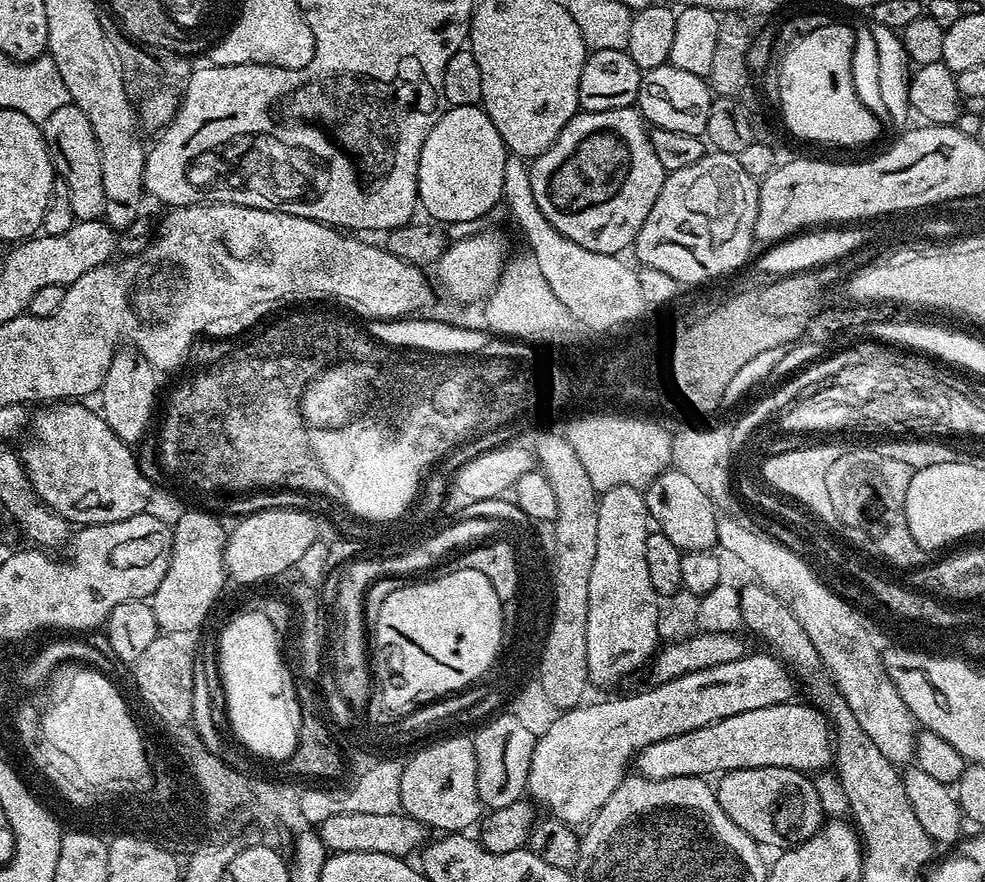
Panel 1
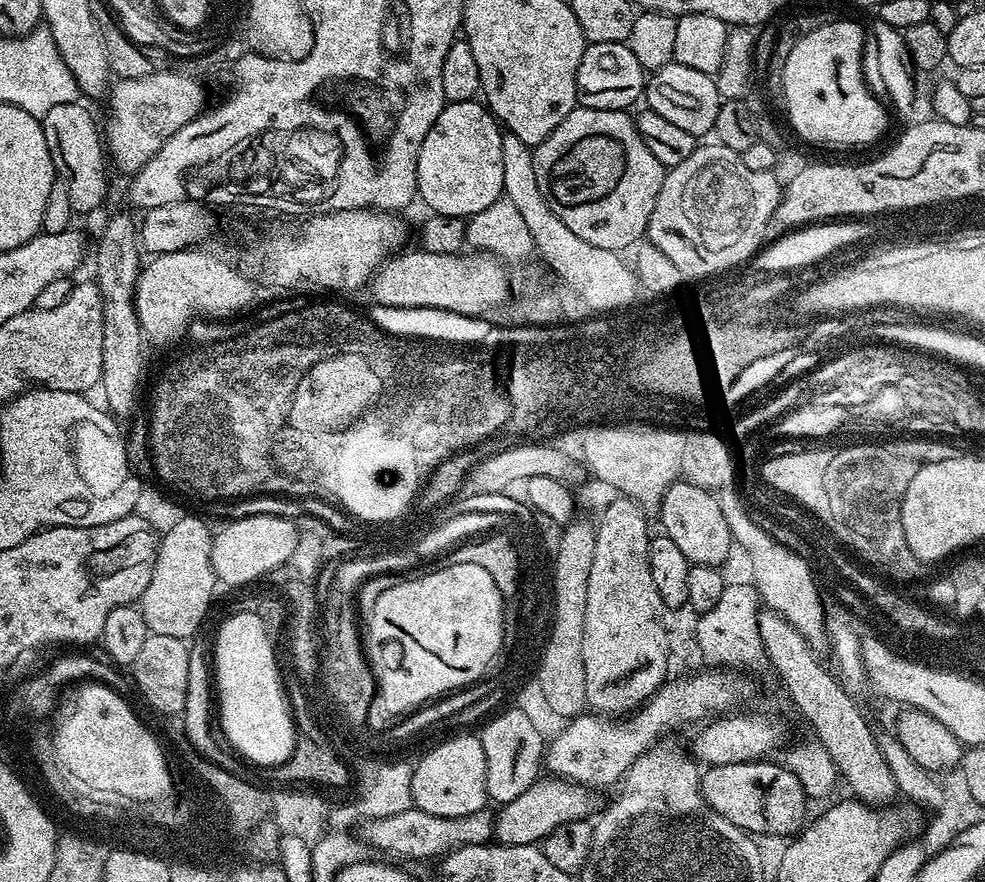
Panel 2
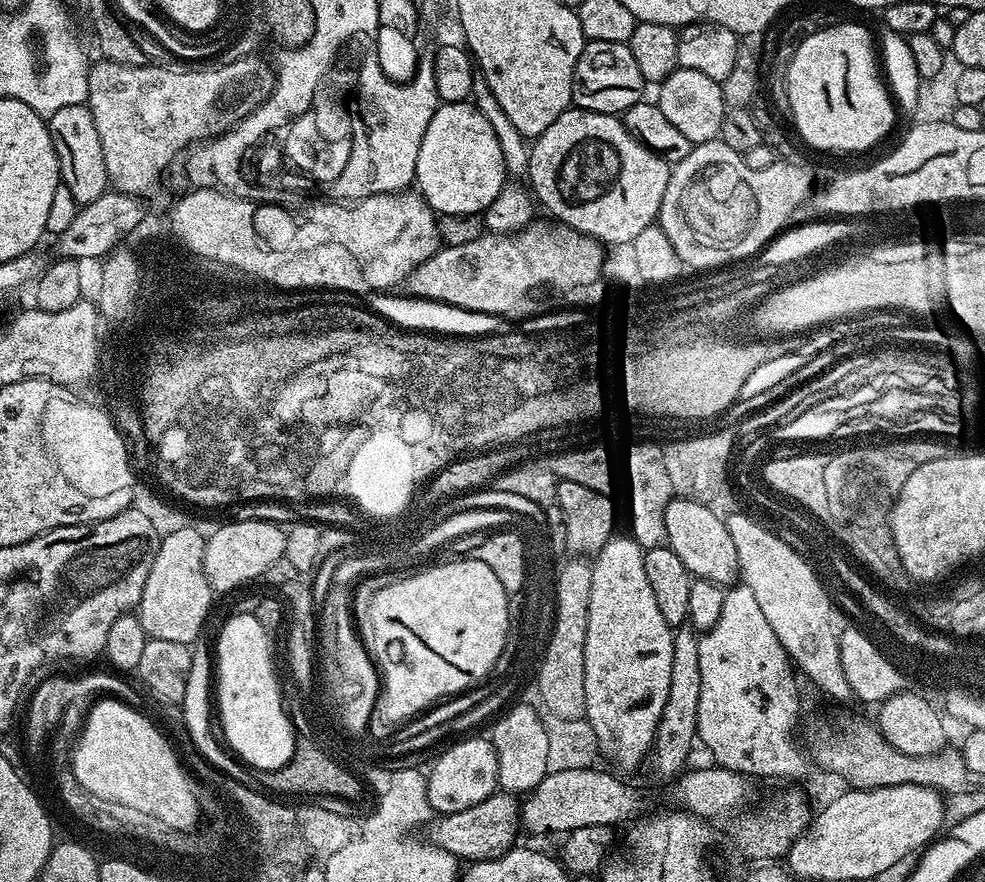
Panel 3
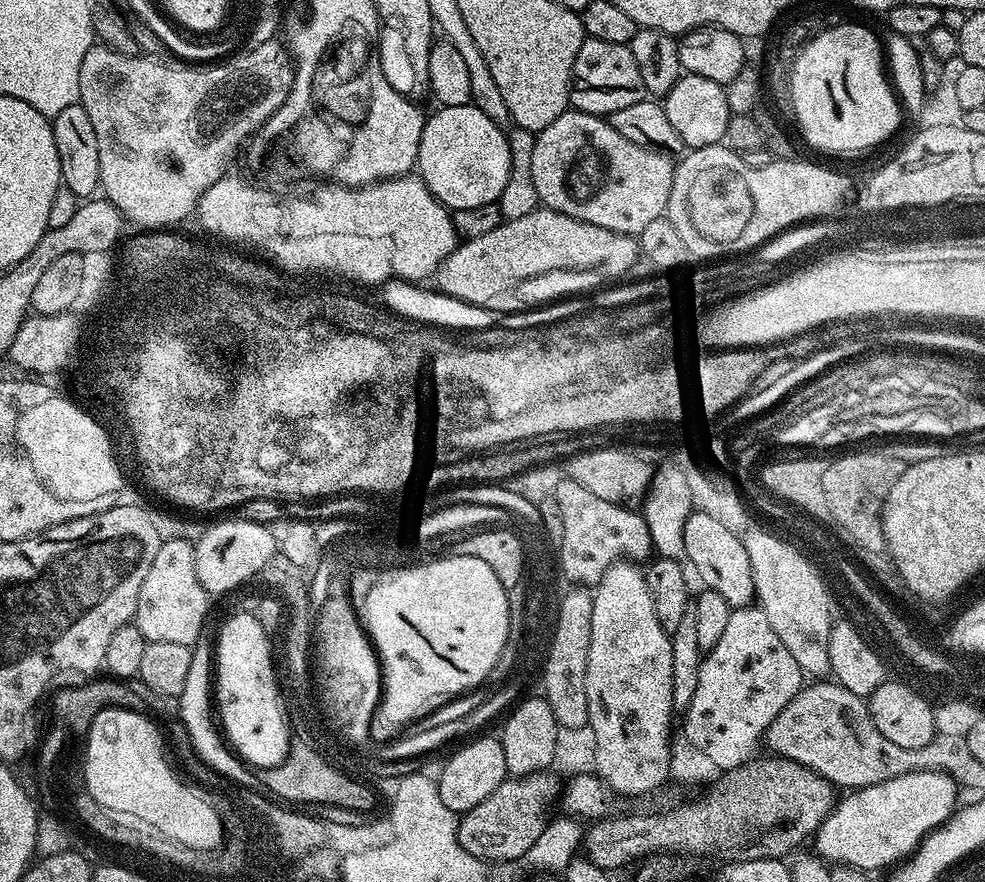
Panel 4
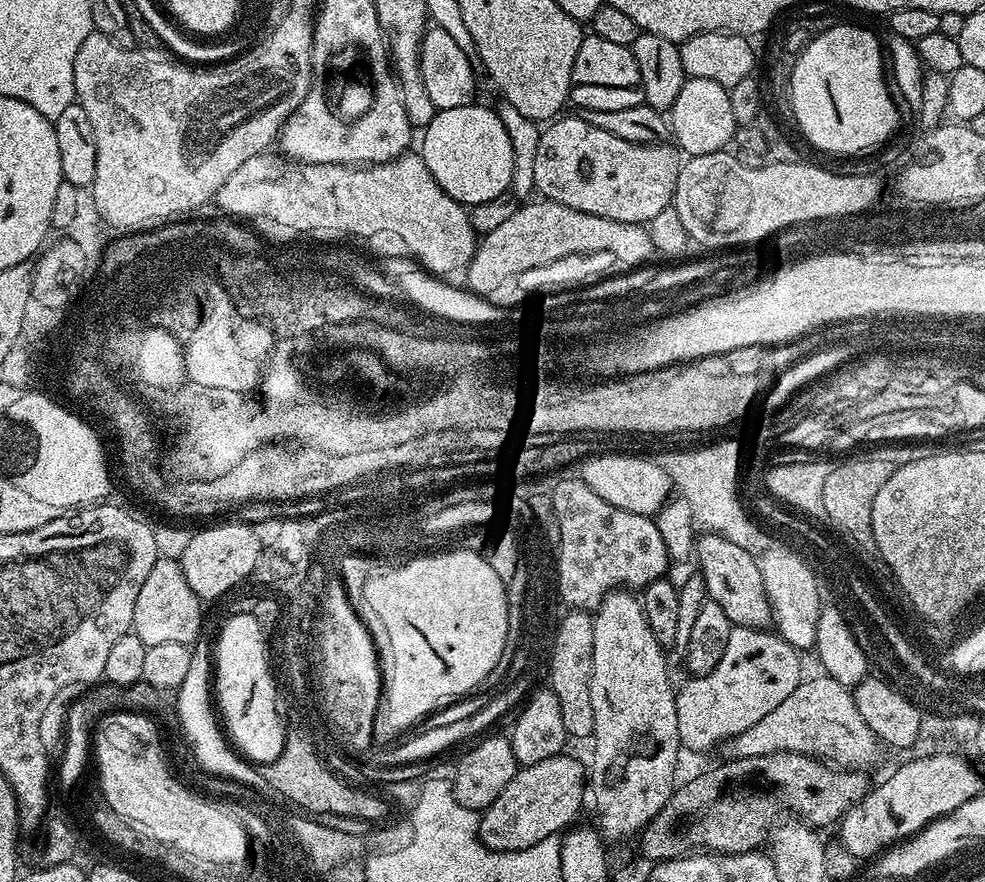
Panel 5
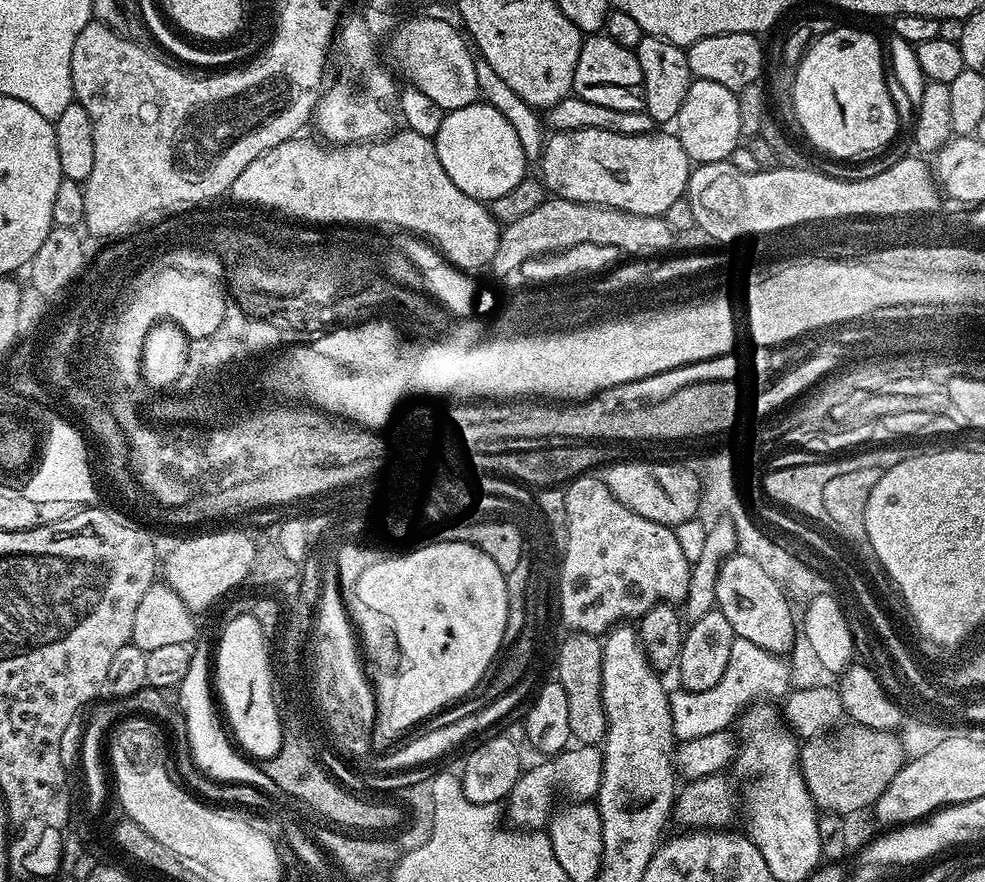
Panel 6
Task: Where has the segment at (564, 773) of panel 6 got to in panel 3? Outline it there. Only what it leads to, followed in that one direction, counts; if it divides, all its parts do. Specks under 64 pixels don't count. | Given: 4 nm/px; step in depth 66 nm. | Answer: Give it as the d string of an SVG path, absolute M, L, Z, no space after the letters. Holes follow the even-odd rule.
M498 790L492 793L490 798L484 799L482 802L472 806L468 810L447 813L446 815L439 817L433 823L433 826L435 826L432 830L432 842L438 845L439 848L446 850L448 853L454 854L458 860L466 862L471 862L473 860L493 860L508 852L509 849L515 847L515 844L517 843L516 836L517 834L520 834L521 807L519 799L513 793Z

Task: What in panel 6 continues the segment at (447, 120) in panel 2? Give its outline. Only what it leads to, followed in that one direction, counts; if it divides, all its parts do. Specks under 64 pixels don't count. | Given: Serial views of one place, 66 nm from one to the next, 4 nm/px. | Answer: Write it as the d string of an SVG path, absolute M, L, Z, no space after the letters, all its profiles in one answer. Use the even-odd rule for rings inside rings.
M477 102L453 112L445 112L434 137L434 143L438 162L442 162L442 170L446 170L450 182L454 182L454 186L458 186L458 190L462 190L462 194L470 194L470 198L475 200L491 202L500 198L502 194L514 190L526 177L526 171L524 171L525 154L514 128L494 106L488 103Z

